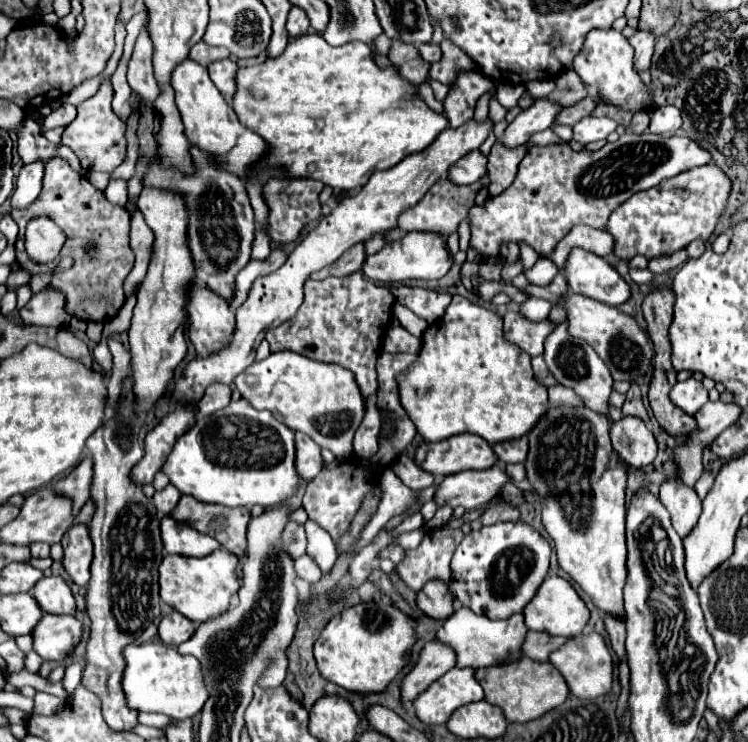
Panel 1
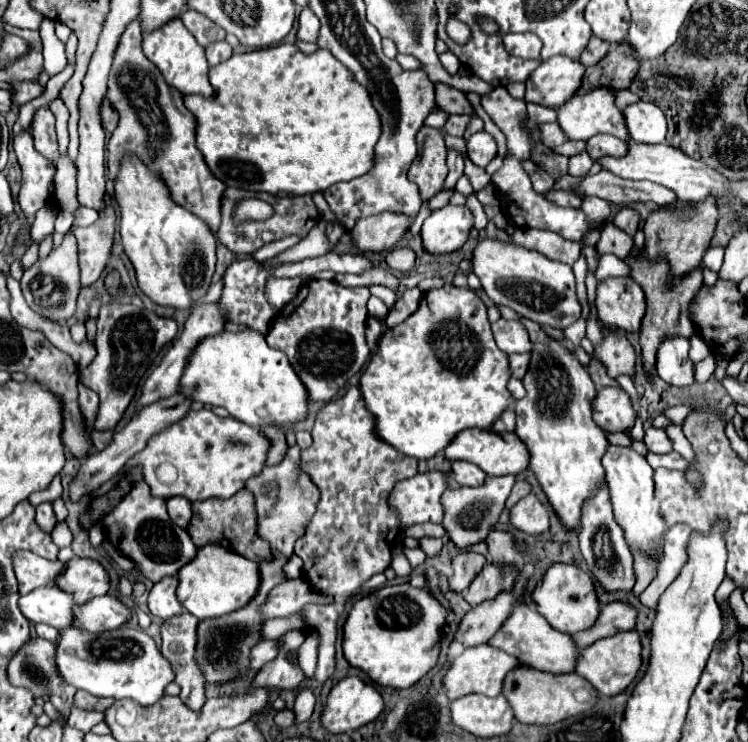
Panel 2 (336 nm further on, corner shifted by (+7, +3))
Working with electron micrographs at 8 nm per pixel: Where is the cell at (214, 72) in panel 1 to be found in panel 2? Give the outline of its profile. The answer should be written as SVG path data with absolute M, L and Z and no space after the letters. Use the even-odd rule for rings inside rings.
M214 42L212 46L206 46L206 58L208 58L208 64L210 66L216 66L224 60L228 60L232 56L232 48L228 42Z

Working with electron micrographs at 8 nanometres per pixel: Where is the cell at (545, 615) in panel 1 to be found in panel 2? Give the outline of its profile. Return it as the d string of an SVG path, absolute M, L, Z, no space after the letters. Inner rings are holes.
M558 562L550 566L544 578L538 582L536 590L532 592L532 600L536 602L538 612L550 622L550 626L566 634L576 634L590 628L600 616L600 602L596 596L594 582L584 570L574 564Z

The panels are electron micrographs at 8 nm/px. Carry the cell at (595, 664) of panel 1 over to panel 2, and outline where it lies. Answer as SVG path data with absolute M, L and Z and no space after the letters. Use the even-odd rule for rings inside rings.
M628 630L628 632L620 632L614 634L610 638L598 640L592 646L584 648L580 658L578 658L578 666L576 672L580 676L584 676L600 694L604 696L616 696L620 692L624 692L634 678L638 676L642 666L642 642L640 642L640 634L636 630Z

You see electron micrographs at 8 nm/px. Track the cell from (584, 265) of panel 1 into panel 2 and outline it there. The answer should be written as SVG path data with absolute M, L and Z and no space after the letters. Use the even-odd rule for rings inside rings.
M606 278L596 290L598 318L622 332L638 332L646 312L642 288L630 278Z

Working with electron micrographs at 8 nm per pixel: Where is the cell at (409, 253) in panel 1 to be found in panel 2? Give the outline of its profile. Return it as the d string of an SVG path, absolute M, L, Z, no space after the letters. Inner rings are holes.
M444 206L434 210L422 226L424 248L432 254L450 254L460 250L470 236L474 216L468 206Z

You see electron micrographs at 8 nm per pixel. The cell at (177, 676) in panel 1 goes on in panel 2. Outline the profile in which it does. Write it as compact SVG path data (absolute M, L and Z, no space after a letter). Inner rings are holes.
M74 626L64 630L62 638L56 646L56 666L58 666L60 676L76 690L86 690L100 698L114 698L114 700L128 698L128 700L136 700L144 706L158 702L164 694L164 688L172 682L172 668L168 666L168 662L164 662L156 642L144 630L128 628L128 626L110 630L110 632L100 632L100 634L92 634L92 632L74 628Z

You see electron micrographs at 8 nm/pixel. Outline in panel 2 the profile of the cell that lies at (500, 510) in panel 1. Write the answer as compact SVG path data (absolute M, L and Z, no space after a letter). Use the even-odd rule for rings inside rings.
M528 494L522 498L510 512L510 520L516 528L526 534L544 534L550 530L548 506L536 498L536 494Z

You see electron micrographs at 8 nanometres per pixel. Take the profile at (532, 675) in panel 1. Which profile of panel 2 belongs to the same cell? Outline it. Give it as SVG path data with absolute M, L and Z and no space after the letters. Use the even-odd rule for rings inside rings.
M518 666L516 670L512 670L512 674L508 674L508 678L504 680L502 694L508 698L516 718L522 724L556 724L590 710L598 700L596 688L576 672L556 676L530 666Z

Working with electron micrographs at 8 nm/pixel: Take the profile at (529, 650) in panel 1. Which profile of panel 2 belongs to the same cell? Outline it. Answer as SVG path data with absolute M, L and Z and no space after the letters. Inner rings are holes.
M614 600L602 608L602 614L600 614L596 626L592 626L580 634L574 634L572 638L576 640L576 644L580 648L588 648L590 644L594 644L600 638L614 636L616 632L622 632L622 630L634 630L636 616L638 616L638 612L630 604Z

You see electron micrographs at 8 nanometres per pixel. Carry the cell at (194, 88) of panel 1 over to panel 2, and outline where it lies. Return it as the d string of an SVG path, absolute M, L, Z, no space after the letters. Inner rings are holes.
M174 18L160 30L154 30L150 34L142 36L142 50L148 60L152 60L158 70L164 74L166 82L174 86L182 94L202 94L212 96L212 86L208 82L208 62L204 56L204 48L196 42L196 38L186 30L180 18Z

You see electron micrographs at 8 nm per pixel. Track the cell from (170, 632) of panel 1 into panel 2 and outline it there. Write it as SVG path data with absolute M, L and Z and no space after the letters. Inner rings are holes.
M164 576L160 582L156 582L148 596L148 608L158 618L172 618L172 614L184 612L184 606L176 600L176 588L178 578L176 576Z

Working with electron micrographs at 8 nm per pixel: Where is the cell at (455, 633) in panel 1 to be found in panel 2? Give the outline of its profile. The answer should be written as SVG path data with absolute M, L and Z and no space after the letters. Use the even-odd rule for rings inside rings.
M526 604L514 608L512 616L504 622L504 626L490 640L490 646L496 646L496 648L510 652L512 656L520 658L520 662L524 666L532 666L536 670L550 672L550 674L570 674L570 672L574 672L578 656L582 652L582 648L572 640L570 634L558 632L556 628L552 628L542 614L538 614L534 608L530 608Z

